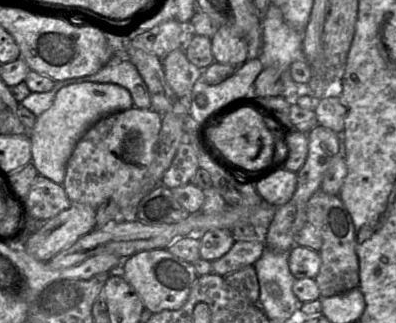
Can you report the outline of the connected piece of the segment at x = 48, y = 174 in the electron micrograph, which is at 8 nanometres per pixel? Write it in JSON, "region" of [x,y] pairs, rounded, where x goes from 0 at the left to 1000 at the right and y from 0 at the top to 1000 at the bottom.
{"region":[[[205,254],[154,272],[131,325],[91,365],[86,393],[73,406],[78,502],[96,539],[157,570],[169,502],[212,412],[258,362],[333,331],[331,288],[288,257]]]}

